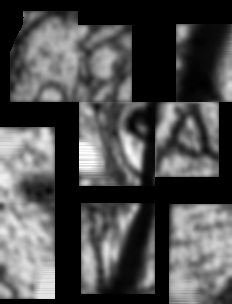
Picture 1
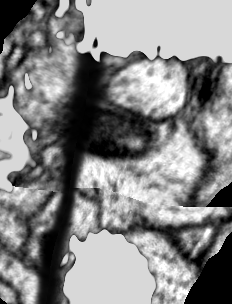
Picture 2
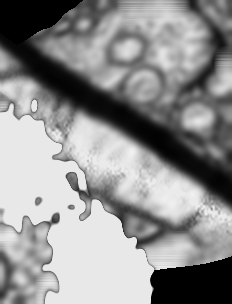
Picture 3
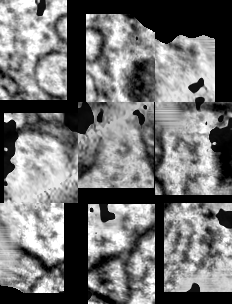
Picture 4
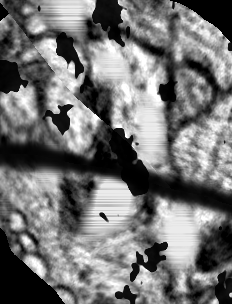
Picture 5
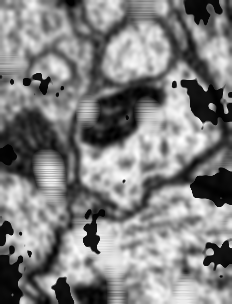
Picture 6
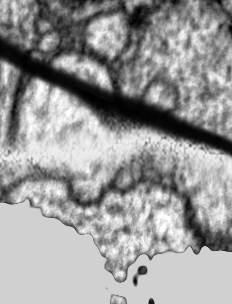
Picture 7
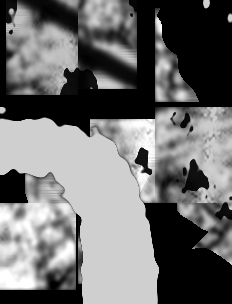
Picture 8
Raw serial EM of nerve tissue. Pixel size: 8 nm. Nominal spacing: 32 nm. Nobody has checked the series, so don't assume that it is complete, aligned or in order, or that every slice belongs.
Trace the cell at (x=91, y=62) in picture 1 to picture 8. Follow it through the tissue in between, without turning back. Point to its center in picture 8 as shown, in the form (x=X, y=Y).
(x=102, y=13)

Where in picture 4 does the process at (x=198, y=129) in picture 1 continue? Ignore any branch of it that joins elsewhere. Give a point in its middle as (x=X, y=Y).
(x=106, y=280)

